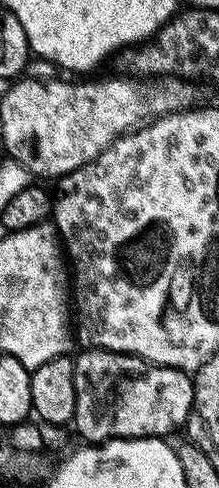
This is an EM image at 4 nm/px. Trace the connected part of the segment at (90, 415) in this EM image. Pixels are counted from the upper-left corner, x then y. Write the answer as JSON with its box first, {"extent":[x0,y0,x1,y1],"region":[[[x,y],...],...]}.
{"extent":[72,350,194,444],"region":[[[111,350],[81,351],[82,355],[74,358],[74,380],[76,382],[76,412],[72,430],[82,437],[86,444],[110,442],[114,438],[160,438],[173,430],[181,431],[185,427],[192,400],[194,399],[194,380],[187,371],[171,366],[151,366],[133,354],[117,354]]]}

